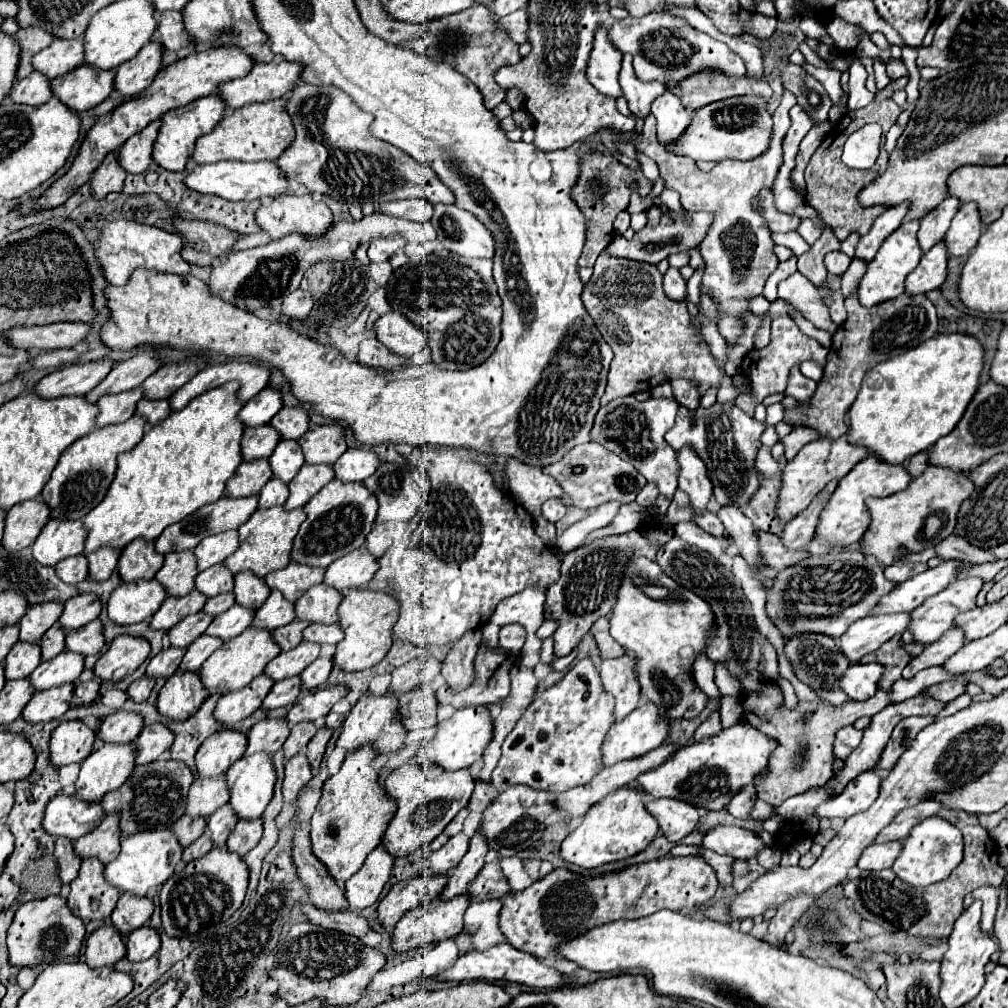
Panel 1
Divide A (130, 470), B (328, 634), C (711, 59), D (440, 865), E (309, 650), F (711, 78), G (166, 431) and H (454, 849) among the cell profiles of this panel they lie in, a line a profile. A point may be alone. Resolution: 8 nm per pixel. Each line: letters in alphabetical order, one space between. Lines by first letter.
A G
B
C
D H
E
F

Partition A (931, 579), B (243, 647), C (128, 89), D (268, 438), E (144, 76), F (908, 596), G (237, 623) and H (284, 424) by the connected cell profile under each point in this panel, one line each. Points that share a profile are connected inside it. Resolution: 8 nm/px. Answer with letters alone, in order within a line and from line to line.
A F
B
C E
D
G
H

